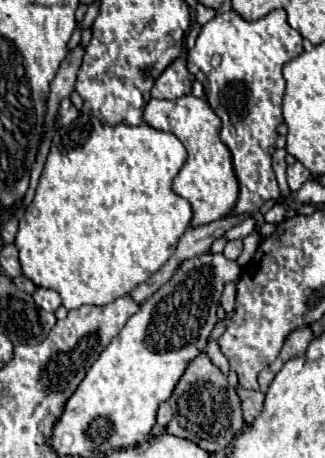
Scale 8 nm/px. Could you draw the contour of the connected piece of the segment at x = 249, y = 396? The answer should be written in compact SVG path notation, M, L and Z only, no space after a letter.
M241 385L237 387L237 395L241 397L241 407L243 407L243 419L245 423L251 423L263 409L263 399L265 395L261 391L249 391L243 389Z

